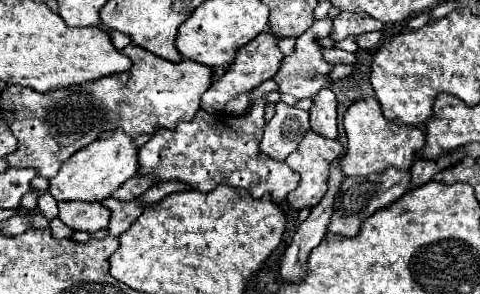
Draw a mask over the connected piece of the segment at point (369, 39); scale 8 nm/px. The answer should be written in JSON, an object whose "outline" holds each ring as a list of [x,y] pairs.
{"outline":[[[372,31],[372,33],[362,33],[356,39],[358,39],[360,49],[376,49],[376,45],[380,43],[380,37],[382,37],[380,31]]]}

